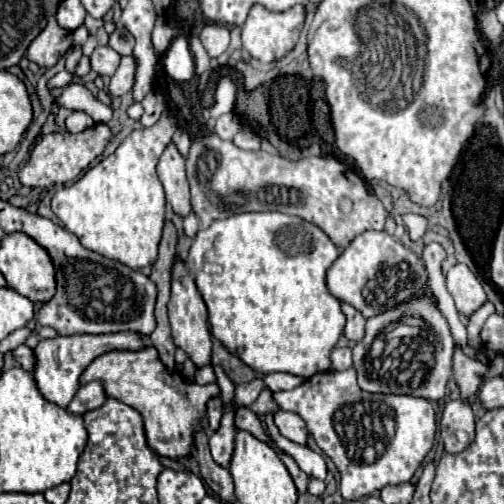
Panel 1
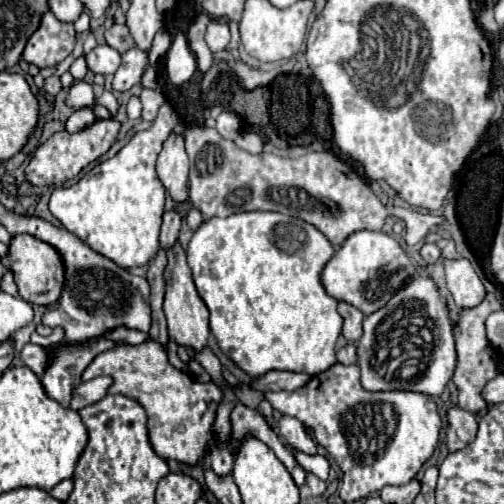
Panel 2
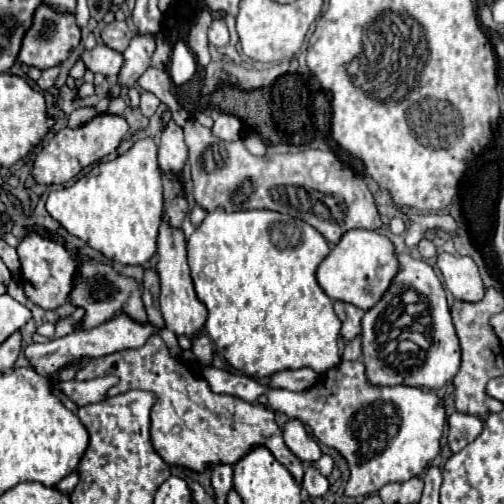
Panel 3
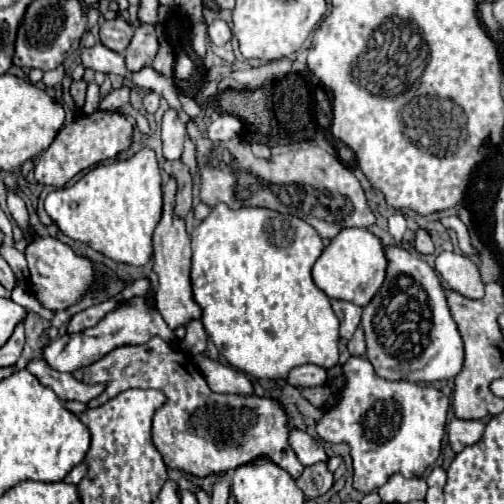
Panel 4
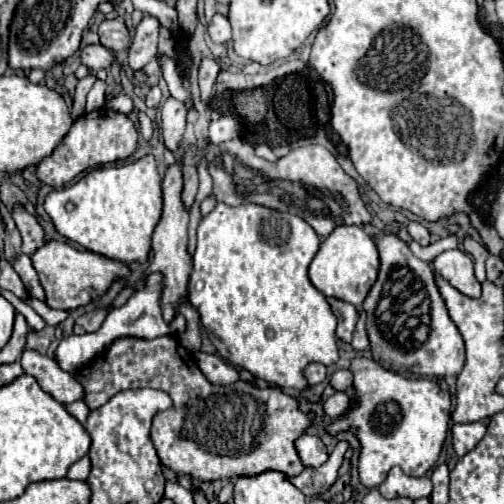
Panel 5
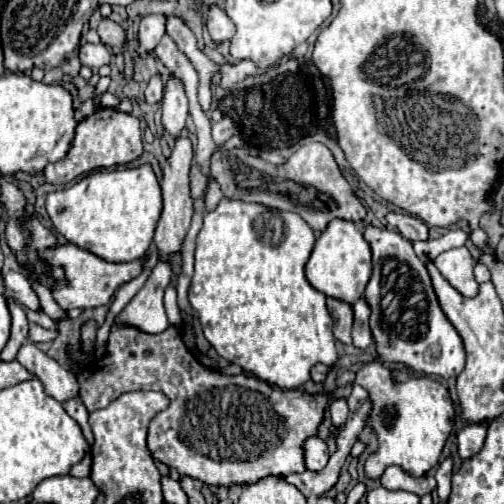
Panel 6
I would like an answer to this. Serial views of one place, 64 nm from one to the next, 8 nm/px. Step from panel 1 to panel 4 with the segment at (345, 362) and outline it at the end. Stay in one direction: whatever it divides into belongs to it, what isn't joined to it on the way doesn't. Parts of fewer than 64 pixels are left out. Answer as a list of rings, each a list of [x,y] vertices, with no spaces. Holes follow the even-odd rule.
[[[358,326],[352,340],[348,342],[348,350],[354,354],[354,356],[364,356],[366,352],[366,344],[364,344],[364,330]]]

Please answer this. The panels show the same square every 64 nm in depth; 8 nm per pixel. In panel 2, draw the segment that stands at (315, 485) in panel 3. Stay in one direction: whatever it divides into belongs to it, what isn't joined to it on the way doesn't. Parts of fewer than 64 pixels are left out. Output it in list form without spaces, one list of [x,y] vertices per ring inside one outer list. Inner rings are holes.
[[[306,474],[306,484],[310,486],[310,492],[312,492],[312,496],[322,496],[324,494],[324,490],[326,490],[326,482],[324,480],[320,480],[316,474]]]

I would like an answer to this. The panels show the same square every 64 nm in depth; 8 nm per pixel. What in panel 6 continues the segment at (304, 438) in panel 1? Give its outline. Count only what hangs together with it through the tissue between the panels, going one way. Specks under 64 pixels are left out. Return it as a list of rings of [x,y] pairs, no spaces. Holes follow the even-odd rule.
[[[312,436],[306,440],[304,444],[304,458],[306,458],[306,468],[320,472],[322,468],[326,468],[328,464],[328,446],[324,440],[320,440],[318,436]]]

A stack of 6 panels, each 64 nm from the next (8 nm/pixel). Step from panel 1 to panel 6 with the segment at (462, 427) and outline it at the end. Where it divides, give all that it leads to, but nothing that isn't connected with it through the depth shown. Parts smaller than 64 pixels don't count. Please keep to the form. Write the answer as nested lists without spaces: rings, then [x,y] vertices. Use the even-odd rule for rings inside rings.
[[[470,424],[458,434],[458,454],[462,460],[470,460],[480,452],[486,440],[486,428],[480,424]]]

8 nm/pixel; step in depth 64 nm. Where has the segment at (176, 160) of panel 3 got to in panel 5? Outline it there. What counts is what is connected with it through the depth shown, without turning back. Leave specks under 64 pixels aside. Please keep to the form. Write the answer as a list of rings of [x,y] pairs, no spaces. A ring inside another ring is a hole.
[[[170,96],[162,106],[162,134],[164,144],[172,152],[178,148],[178,142],[182,140],[186,126],[186,104]]]

